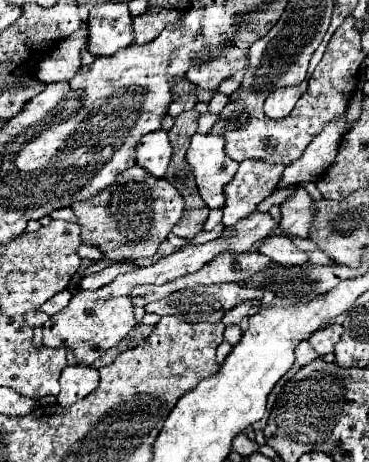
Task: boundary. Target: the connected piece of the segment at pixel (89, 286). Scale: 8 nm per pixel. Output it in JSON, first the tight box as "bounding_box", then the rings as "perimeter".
{"bounding_box":[77,261,135,291],"perimeter":[[[125,261],[125,263],[113,263],[113,265],[105,267],[105,269],[101,269],[99,273],[93,273],[93,275],[83,277],[81,283],[77,285],[77,289],[79,289],[79,291],[93,291],[93,289],[99,289],[99,287],[107,285],[109,281],[113,281],[117,275],[127,273],[129,269],[135,269],[135,265],[129,263],[129,261]]]}

